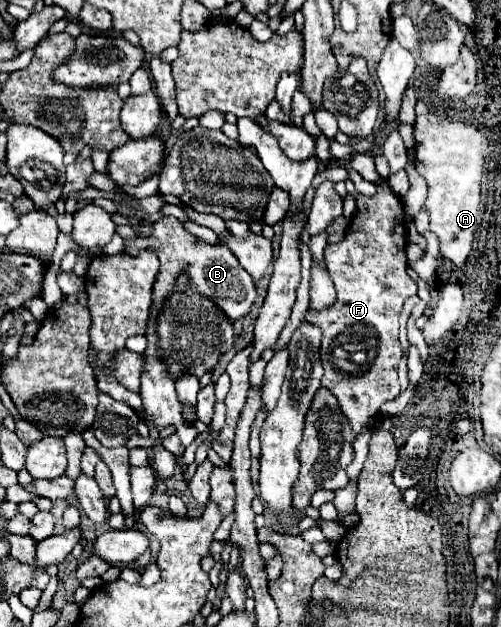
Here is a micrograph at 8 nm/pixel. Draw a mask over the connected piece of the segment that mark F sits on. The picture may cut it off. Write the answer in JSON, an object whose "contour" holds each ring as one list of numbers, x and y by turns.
{"contour":[[378,187,374,197,358,195,356,213,350,221,344,241,336,245,328,243,324,251,328,273,336,285,334,307,328,307,326,311,308,309,304,315,304,321,320,325,324,331,320,347,320,359,324,367,322,387,336,395,354,431,368,427,378,415,380,405,400,393,400,309,404,301,418,291,416,281,412,281,406,273,404,221,402,203,392,189]]}

